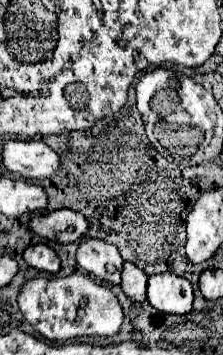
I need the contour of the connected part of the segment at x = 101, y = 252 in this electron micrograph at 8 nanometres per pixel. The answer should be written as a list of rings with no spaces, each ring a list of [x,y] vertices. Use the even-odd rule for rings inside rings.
[[[89,238],[89,240],[81,242],[75,252],[75,260],[81,268],[85,268],[89,274],[93,274],[101,280],[107,280],[111,284],[121,282],[123,258],[121,258],[119,250],[109,242],[103,242],[97,238]],[[107,266],[113,266],[115,270],[109,272]]]

